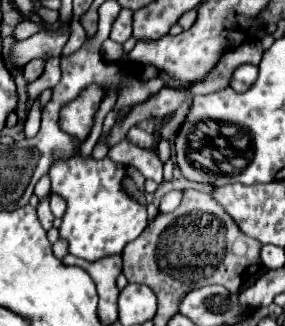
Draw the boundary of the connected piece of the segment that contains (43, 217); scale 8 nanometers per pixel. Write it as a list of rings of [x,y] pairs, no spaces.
[[[46,196],[44,200],[40,200],[40,204],[38,204],[36,210],[38,210],[38,220],[40,220],[40,224],[42,224],[46,230],[50,230],[54,216],[52,216],[50,206],[48,206],[48,196]]]

